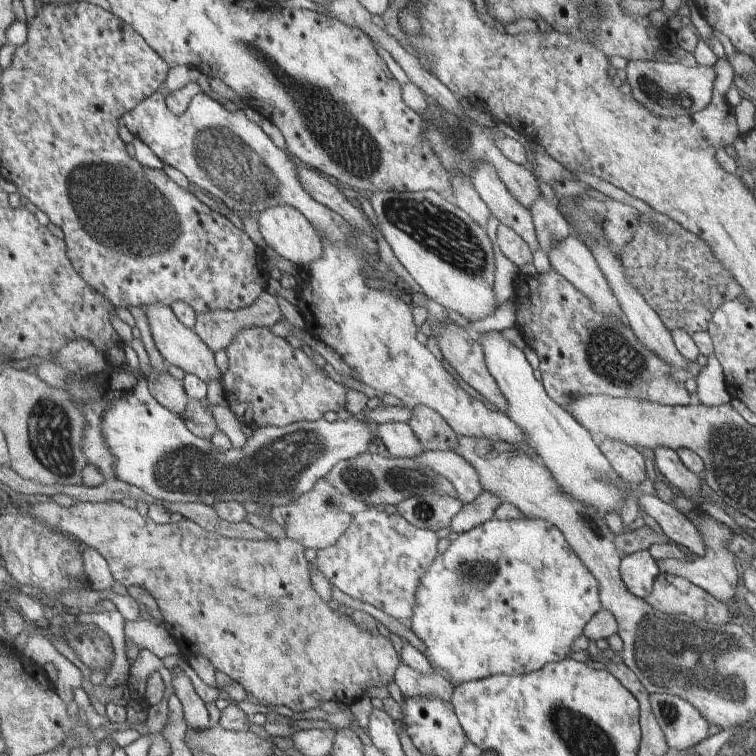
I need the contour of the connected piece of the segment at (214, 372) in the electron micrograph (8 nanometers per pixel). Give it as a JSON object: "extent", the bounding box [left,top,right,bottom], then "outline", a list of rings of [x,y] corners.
{"extent":[143,304,223,382],"outline":[[[152,304],[152,306],[144,306],[143,310],[146,312],[146,318],[148,318],[148,324],[150,325],[156,348],[168,365],[178,366],[186,374],[196,375],[204,382],[210,382],[210,380],[222,382],[223,374],[220,372],[218,366],[216,366],[214,352],[202,342],[202,338],[196,334],[193,328],[187,327],[174,314],[174,311],[169,306]]]}

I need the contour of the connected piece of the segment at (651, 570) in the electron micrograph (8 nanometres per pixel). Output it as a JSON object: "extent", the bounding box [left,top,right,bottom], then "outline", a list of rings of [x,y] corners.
{"extent":[622,549,660,599],"outline":[[[648,549],[635,553],[627,551],[622,557],[622,581],[630,593],[640,598],[645,599],[652,592],[654,578],[660,573]]]}

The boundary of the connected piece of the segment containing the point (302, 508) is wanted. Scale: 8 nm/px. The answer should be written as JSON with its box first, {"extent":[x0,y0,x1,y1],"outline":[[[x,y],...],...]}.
{"extent":[271,477,352,550],"outline":[[[325,477],[318,478],[310,492],[296,498],[294,502],[286,506],[272,506],[271,518],[285,529],[286,538],[294,538],[296,542],[302,542],[307,549],[320,550],[334,546],[338,539],[348,530],[352,516],[344,510],[338,510],[340,502],[340,490],[336,490]]]}

